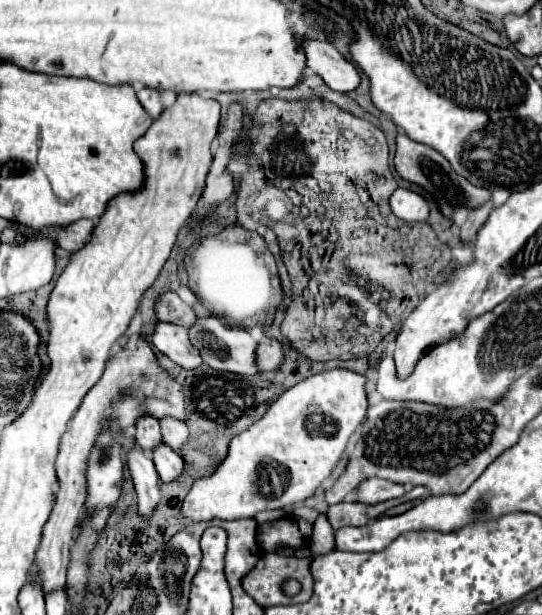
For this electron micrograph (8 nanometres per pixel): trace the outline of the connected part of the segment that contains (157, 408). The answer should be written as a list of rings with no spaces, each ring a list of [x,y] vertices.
[[[140,333],[134,349],[130,349],[126,343],[116,349],[116,353],[106,365],[102,379],[88,391],[60,441],[60,451],[56,457],[60,489],[56,493],[56,505],[50,513],[48,523],[44,525],[42,541],[36,553],[38,581],[44,595],[64,587],[64,575],[68,569],[68,547],[72,545],[72,531],[78,523],[80,507],[84,507],[84,459],[92,449],[92,439],[96,439],[98,431],[106,421],[118,423],[120,427],[130,427],[136,425],[136,421],[144,415],[152,415],[156,419],[174,417],[184,423],[188,421],[184,409],[184,385],[178,383],[176,377],[158,363],[150,341]]]

